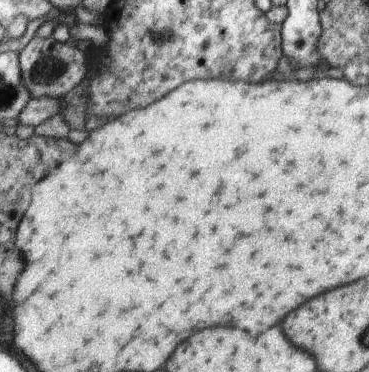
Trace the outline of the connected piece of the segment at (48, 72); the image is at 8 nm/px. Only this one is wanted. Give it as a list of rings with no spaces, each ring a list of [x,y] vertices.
[[[33,37],[19,53],[23,83],[31,90],[33,98],[51,96],[62,98],[74,90],[86,74],[84,52],[70,43],[61,43],[53,37]]]

